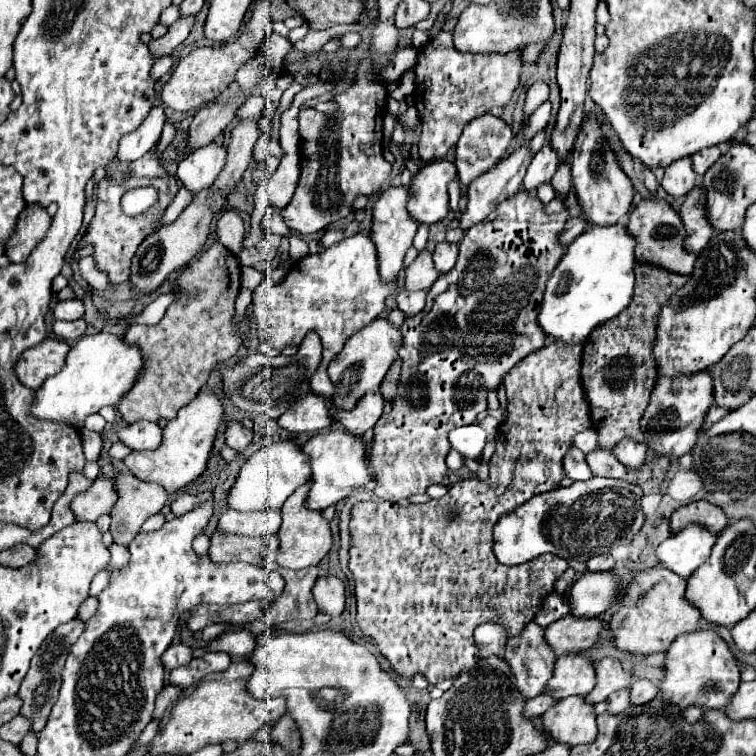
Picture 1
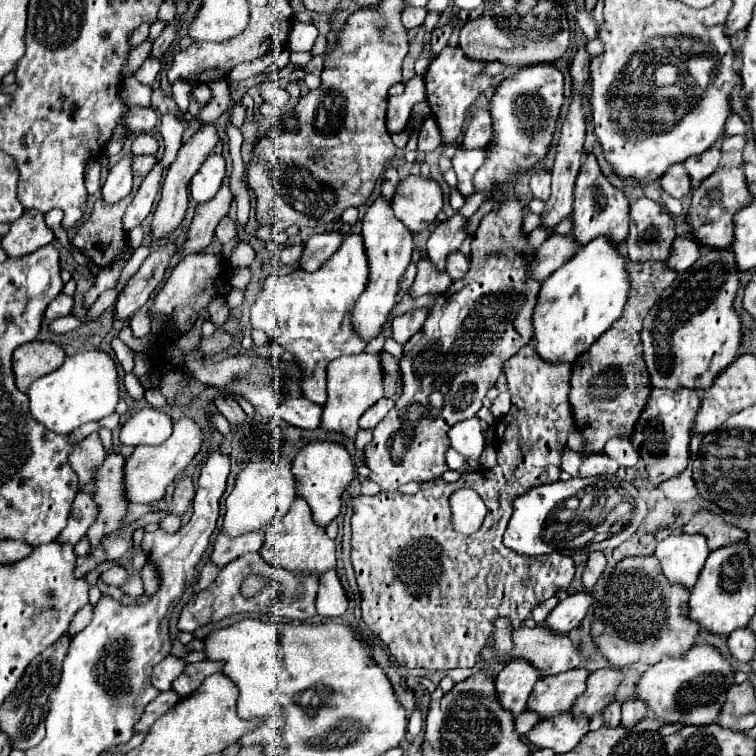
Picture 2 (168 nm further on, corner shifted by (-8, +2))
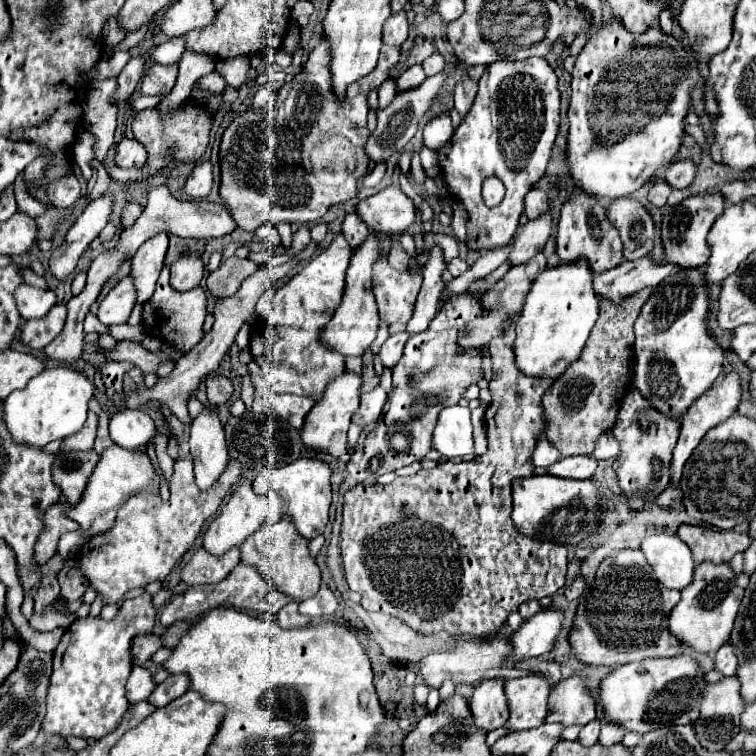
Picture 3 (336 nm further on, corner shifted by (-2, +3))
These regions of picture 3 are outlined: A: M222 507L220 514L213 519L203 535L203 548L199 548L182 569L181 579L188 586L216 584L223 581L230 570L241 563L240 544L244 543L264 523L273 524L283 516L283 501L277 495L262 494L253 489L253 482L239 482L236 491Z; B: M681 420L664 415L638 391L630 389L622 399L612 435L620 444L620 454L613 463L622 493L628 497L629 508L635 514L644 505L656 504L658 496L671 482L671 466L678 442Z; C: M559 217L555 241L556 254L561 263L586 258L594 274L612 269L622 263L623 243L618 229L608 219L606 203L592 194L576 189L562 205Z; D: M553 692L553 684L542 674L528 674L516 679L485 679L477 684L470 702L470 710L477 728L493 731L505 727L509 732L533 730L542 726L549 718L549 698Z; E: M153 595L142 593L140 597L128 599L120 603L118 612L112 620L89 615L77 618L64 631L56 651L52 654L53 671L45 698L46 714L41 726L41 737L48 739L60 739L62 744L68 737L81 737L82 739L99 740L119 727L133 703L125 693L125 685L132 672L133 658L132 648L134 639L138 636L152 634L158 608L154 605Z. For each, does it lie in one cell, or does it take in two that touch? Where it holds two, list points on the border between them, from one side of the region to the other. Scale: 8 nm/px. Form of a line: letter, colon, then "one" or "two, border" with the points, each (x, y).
A: two, border (239, 546), (234, 545), (219, 555), (203, 548)
B: one
C: one
D: two, border (505, 680), (505, 697), (509, 710), (509, 717), (505, 722), (505, 726)
E: one

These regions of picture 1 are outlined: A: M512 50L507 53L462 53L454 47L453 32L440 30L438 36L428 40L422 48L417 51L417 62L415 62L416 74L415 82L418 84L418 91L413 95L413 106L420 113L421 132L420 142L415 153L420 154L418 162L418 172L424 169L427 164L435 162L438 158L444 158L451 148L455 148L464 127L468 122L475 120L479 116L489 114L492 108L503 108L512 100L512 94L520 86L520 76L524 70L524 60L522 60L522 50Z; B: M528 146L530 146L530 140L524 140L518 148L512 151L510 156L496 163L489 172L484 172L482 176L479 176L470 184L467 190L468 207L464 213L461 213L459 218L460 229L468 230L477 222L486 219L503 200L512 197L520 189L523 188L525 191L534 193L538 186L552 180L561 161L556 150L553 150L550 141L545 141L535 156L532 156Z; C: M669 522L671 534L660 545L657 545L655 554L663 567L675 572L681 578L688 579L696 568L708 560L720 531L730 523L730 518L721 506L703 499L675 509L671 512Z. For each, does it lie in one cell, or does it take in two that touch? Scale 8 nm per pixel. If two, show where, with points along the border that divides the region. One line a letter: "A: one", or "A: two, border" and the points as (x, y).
A: one
B: two, border (533, 156), (523, 175), (522, 187)
C: two, border (671, 533), (676, 532), (690, 522), (695, 522), (710, 529), (717, 535)

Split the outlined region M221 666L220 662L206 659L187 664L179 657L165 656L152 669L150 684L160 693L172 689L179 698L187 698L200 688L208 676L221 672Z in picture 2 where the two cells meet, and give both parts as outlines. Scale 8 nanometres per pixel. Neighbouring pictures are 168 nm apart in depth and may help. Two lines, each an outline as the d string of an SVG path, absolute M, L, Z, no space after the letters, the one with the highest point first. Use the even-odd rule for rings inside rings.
M172 655L165 656L165 658L152 669L152 675L150 677L151 686L160 693L172 689L173 682L182 674L186 665L185 660L179 657L176 658Z
M206 659L187 664L182 674L173 682L172 690L179 698L187 698L200 688L208 676L221 672L221 666L220 662L211 662Z

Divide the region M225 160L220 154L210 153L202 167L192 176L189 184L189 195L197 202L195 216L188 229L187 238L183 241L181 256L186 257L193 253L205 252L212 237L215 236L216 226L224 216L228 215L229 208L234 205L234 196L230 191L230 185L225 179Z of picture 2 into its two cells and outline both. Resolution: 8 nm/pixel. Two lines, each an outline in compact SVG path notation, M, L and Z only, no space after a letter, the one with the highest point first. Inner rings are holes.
M210 153L202 167L192 176L189 184L189 195L200 205L209 202L220 191L225 179L225 160L220 154Z
M228 181L223 182L220 191L212 200L197 205L187 238L183 241L181 256L202 253L208 248L212 237L215 236L216 226L228 215L231 205L234 205L234 196L230 190Z

